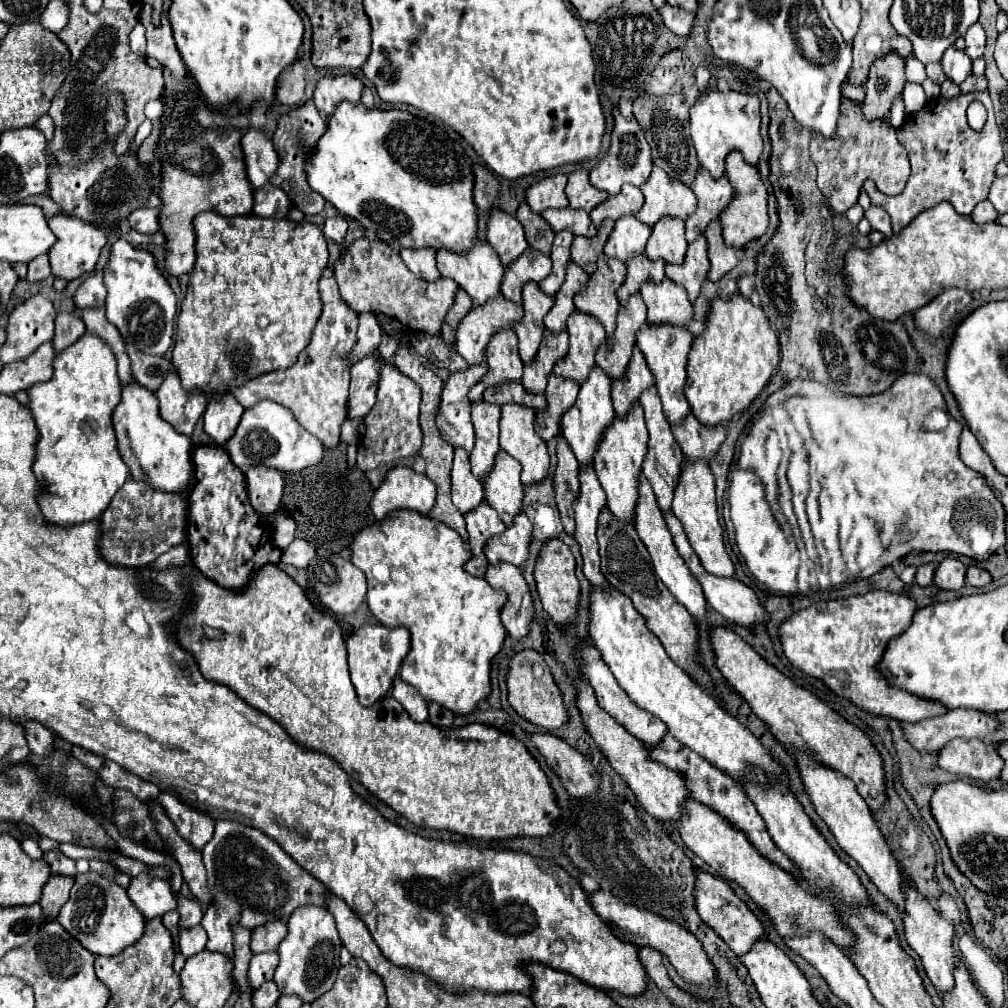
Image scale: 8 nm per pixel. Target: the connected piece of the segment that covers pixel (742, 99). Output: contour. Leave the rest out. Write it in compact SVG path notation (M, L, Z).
M706 88L690 108L692 142L698 152L698 162L712 176L724 174L724 158L732 150L740 150L750 164L758 164L762 154L760 138L760 104L756 94L738 90Z

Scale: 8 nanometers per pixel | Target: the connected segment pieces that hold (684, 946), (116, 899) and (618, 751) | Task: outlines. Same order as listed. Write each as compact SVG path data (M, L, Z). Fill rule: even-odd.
M596 890L596 892L588 894L588 902L592 904L596 914L612 928L612 932L620 940L630 942L638 948L640 946L656 948L660 954L668 956L668 960L674 964L674 968L690 984L716 986L716 972L712 972L712 964L708 964L708 956L704 956L704 950L700 948L700 942L686 928L680 928L680 924L676 924L672 920L666 920L666 918L646 910L646 908L626 904L618 896L614 896L612 892L606 892L606 890Z
M92 870L74 878L70 900L62 906L58 922L66 928L68 934L72 934L80 944L84 944L86 950L96 956L120 954L128 944L134 944L144 934L146 926L144 916L140 916L126 890Z
M584 680L574 682L574 692L576 692L576 706L580 710L586 732L592 736L592 740L606 756L614 772L632 788L638 804L658 820L676 822L676 816L680 816L682 800L688 800L688 792L684 792L684 782L680 780L680 776L676 776L664 764L656 764L654 760L648 760L648 752L644 744L638 738L634 738L622 724L618 724L604 708L598 706L598 700L588 682Z

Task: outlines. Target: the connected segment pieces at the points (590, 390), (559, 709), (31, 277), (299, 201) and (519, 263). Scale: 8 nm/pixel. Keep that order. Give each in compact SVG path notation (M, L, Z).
M594 366L592 372L588 374L588 378L580 384L580 392L578 392L578 398L576 398L574 406L568 412L564 412L562 418L560 418L562 436L568 440L572 452L576 454L580 464L594 462L596 444L598 444L600 436L604 434L604 428L608 428L608 424L614 418L614 406L612 406L612 398L610 398L610 384L612 384L612 378L600 366Z
M524 648L516 652L510 662L508 662L508 672L506 672L506 686L508 686L508 702L510 706L528 722L552 732L568 720L568 712L564 712L564 704L560 700L560 690L556 688L550 668L544 662L544 658L532 650Z
M46 254L28 262L28 276L26 276L28 282L40 282L48 276L50 276L50 262L48 262Z
M308 100L300 108L296 108L296 110L288 112L288 114L280 116L278 118L278 128L276 128L274 136L272 136L272 142L274 142L274 148L278 152L280 164L278 164L278 170L272 174L270 182L274 186L278 186L280 190L284 190L286 196L290 198L290 202L302 214L318 214L324 208L324 202L326 202L318 192L314 192L308 186L308 180L304 176L304 164L312 156L312 150L316 148L318 138L324 134L324 128L326 128L326 118L320 116L318 108L314 106L314 100Z
M526 248L518 260L514 260L504 268L502 294L512 302L522 304L520 296L522 286L526 282L540 282L542 278L548 276L548 272L550 272L550 258L534 248Z

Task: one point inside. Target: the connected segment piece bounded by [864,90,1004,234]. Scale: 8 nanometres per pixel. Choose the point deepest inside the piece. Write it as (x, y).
(951, 162)

